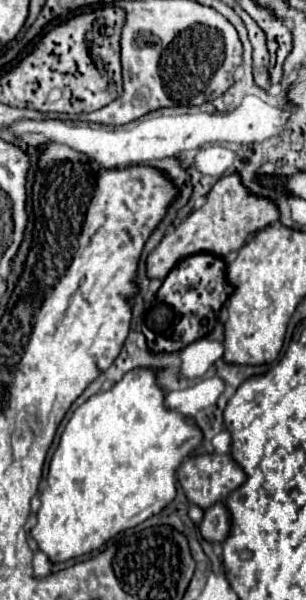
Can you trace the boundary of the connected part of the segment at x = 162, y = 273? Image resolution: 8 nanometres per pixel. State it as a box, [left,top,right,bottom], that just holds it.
[147,174,279,280]

